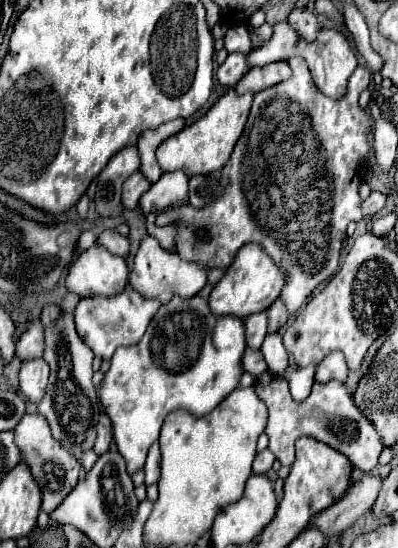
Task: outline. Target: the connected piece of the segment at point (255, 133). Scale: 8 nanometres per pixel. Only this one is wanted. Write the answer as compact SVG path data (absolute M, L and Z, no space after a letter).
M291 59L289 65L293 69L289 81L263 89L255 95L249 121L235 145L235 151L231 153L231 159L221 171L221 181L225 185L223 197L205 209L181 209L187 227L177 235L177 253L187 261L227 269L233 263L235 253L245 243L259 243L285 271L287 283L281 291L281 299L285 301L289 313L295 313L303 307L313 289L337 271L347 225L363 219L357 191L363 177L367 177L373 167L373 149L369 141L373 123L357 105L359 93L371 83L369 69L359 67L351 75L351 99L331 101L315 87L303 59Z

